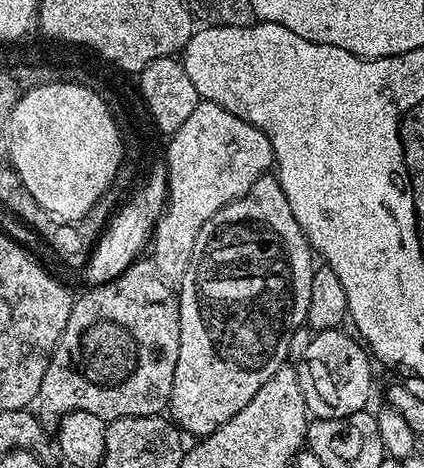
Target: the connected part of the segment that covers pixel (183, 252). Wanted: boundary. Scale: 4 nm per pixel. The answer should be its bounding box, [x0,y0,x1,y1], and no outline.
[150,100,274,282]

